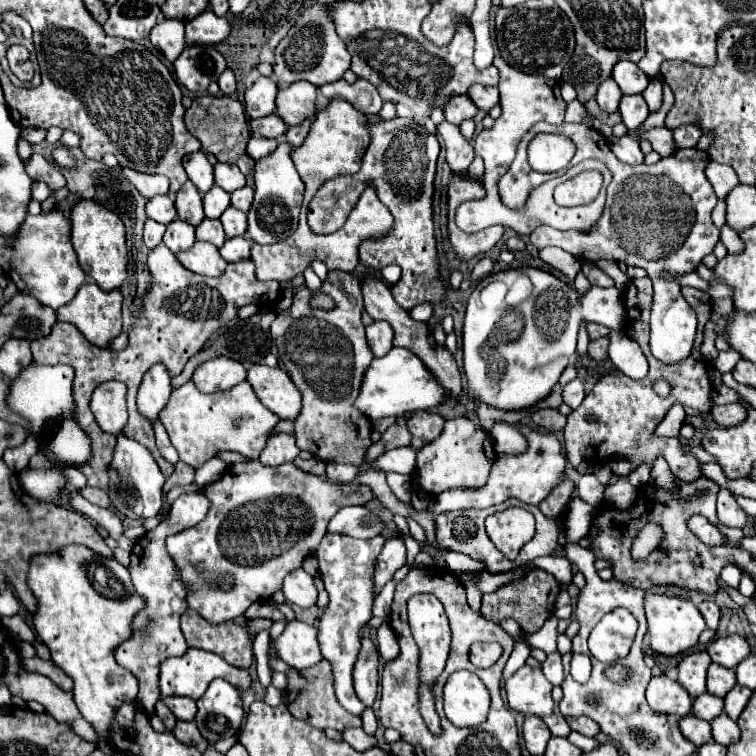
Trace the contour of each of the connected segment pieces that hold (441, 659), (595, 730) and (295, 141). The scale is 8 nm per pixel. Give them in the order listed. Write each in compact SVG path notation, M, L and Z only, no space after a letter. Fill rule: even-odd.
M419 594L413 596L407 604L409 608L409 626L411 626L411 634L419 646L419 678L421 684L419 687L420 706L419 710L423 720L429 728L429 732L433 732L435 736L442 733L440 718L437 716L434 705L434 695L431 686L437 680L437 676L443 672L445 668L445 660L449 656L449 624L447 624L447 616L443 612L443 606L439 600L435 600L429 594ZM429 718L429 720L427 720Z
M569 716L567 724L571 726L571 730L575 730L575 732L579 732L583 736L597 736L599 734L599 726L587 716L577 716L577 718Z
M307 118L305 122L301 122L299 126L289 128L289 130L285 132L287 142L289 142L291 146L301 146L303 140L305 140L305 136L307 136L307 132L309 132L309 128L311 128L311 118Z

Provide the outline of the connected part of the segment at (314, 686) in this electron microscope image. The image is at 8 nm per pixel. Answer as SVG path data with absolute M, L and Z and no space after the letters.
M323 660L323 664L319 664L315 668L309 668L307 672L291 670L287 676L289 676L289 686L295 686L287 694L287 708L295 718L305 720L307 724L311 724L315 728L321 728L321 730L323 728L343 730L343 728L349 728L349 726L361 726L361 718L355 716L355 714L349 714L347 710L343 710L341 704L337 702L335 692L333 692L331 666L327 664L327 660Z

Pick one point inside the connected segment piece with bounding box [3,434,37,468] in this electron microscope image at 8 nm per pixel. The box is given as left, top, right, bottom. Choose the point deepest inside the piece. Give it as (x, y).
(19, 457)

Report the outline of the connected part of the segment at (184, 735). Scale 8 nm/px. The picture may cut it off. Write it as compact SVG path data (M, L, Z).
M177 722L173 728L173 736L183 744L195 746L199 752L205 752L205 748L209 746L207 740L203 740L199 730L195 728L195 722Z

